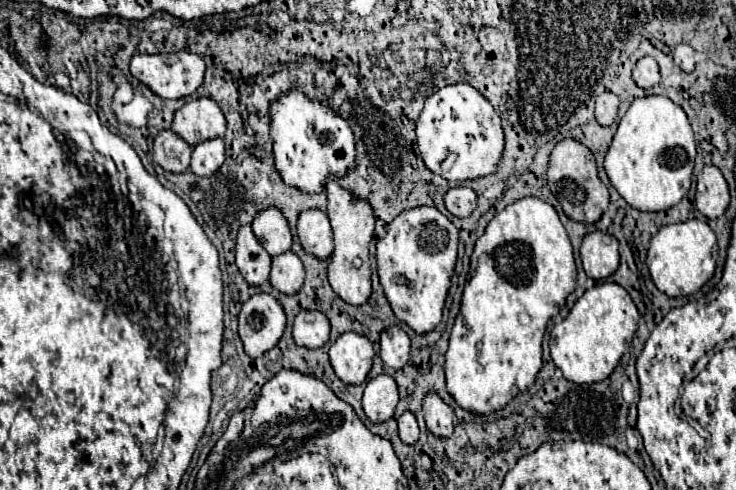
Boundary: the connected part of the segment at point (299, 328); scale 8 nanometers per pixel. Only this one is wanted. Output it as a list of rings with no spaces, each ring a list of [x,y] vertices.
[[[300,311],[294,319],[294,341],[298,347],[318,349],[328,343],[330,323],[320,311]]]

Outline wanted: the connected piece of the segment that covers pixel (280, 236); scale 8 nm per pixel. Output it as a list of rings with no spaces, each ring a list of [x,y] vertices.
[[[274,207],[258,213],[258,217],[252,223],[252,231],[260,245],[270,253],[270,257],[278,257],[286,253],[292,245],[292,235],[286,217]]]

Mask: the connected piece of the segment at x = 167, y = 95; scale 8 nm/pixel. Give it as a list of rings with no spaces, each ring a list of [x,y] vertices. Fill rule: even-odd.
[[[186,51],[158,53],[158,55],[134,55],[130,63],[130,73],[162,99],[180,99],[180,97],[192,95],[204,81],[204,69],[206,65],[202,57],[194,53],[186,53]]]

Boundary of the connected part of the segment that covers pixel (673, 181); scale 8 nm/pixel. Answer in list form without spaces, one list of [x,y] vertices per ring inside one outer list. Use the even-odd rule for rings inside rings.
[[[650,95],[634,99],[620,119],[614,141],[606,153],[604,169],[622,195],[638,211],[664,211],[682,201],[692,183],[696,141],[684,109],[668,97]]]

